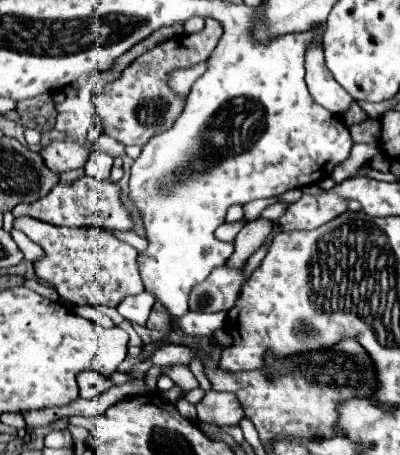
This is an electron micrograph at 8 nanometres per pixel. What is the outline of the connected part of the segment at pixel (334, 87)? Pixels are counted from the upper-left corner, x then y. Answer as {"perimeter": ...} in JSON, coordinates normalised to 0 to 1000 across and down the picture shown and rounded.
{"perimeter":[[[780,101],[765,119],[765,185],[770,202],[815,242],[830,251],[855,251],[870,242],[880,215],[875,207],[830,171],[830,158],[810,141],[805,101]]]}

